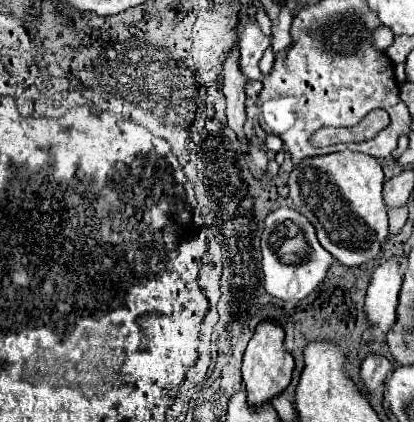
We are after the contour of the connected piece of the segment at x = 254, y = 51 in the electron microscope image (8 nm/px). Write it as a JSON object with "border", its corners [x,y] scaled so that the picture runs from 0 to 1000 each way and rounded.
{"border":[[[604,43],[575,76],[575,123],[580,123],[575,156],[599,190],[633,185],[623,147],[647,109],[652,109],[652,85],[643,85],[628,71],[623,52],[614,43]]]}

